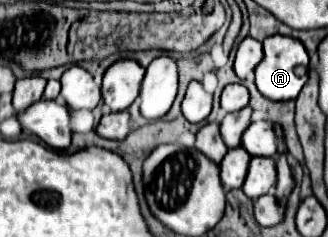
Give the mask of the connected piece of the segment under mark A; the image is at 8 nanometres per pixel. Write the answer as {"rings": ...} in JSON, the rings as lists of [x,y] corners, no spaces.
{"rings":[[[272,35],[264,39],[264,59],[256,67],[256,87],[258,91],[272,101],[292,101],[298,97],[302,87],[308,81],[308,53],[304,45],[294,37]]]}

